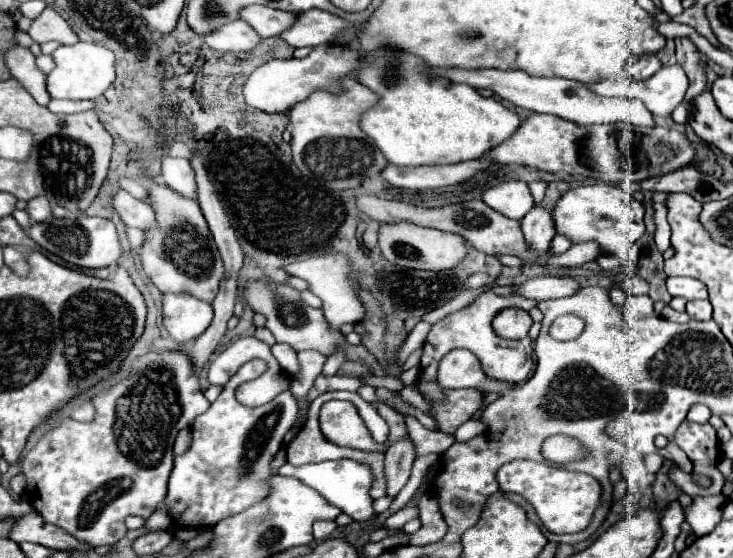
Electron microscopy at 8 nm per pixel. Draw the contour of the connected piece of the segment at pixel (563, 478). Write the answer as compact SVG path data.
M515 459L511 463L505 463L497 471L497 481L501 491L519 493L527 497L529 503L531 503L531 497L535 497L535 511L551 533L579 533L587 529L601 499L601 485L591 475L551 467L529 459Z

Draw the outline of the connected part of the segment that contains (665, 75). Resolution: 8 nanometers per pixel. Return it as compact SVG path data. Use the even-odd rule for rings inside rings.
M663 65L643 83L621 83L611 77L611 81L599 81L589 87L599 95L625 95L641 99L655 117L671 117L675 107L685 99L689 79L679 65Z

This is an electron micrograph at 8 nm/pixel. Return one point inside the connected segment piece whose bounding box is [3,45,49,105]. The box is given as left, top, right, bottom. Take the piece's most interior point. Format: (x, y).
(20, 61)

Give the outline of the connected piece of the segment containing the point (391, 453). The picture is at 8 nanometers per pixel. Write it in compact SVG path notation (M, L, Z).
M411 437L393 441L385 451L385 477L387 477L387 495L395 497L411 475L411 465L415 461L415 445Z

